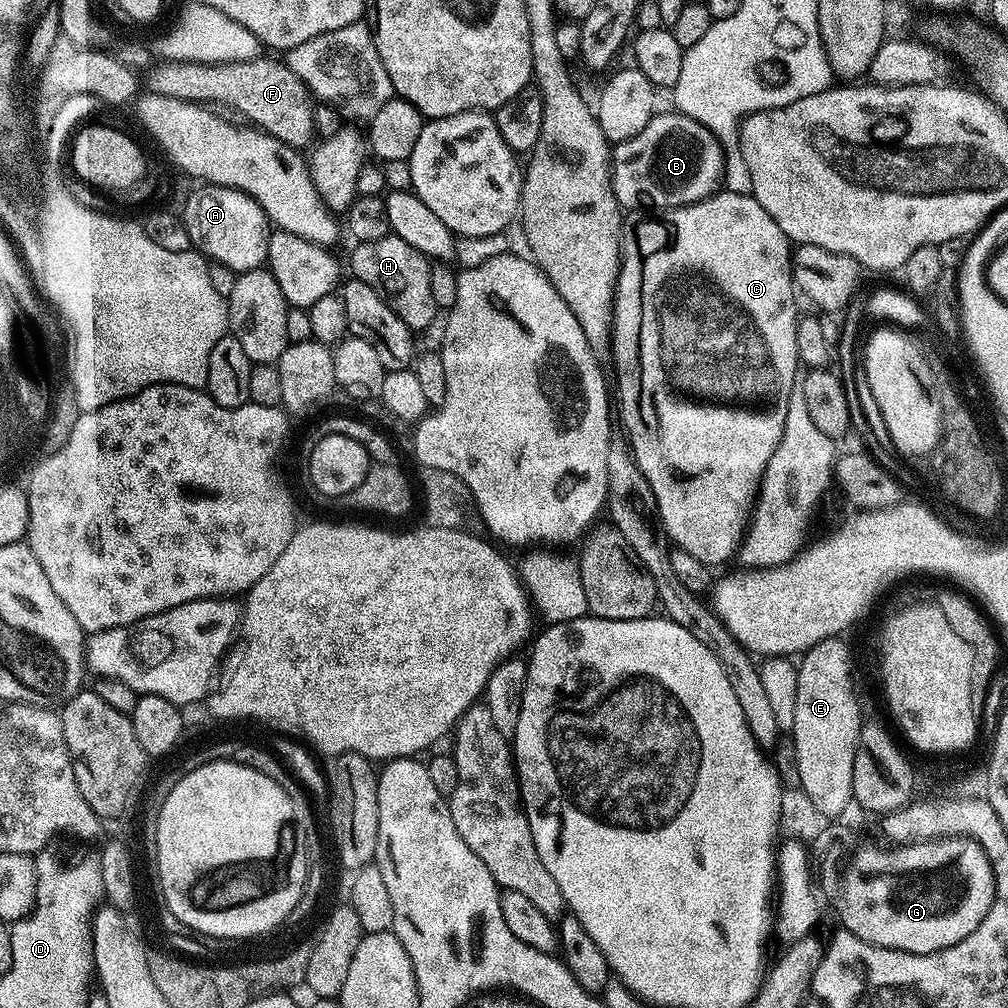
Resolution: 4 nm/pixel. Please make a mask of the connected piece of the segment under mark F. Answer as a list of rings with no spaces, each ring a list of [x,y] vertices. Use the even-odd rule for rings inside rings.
[[[261,54],[255,60],[229,64],[164,60],[160,64],[153,63],[147,69],[146,88],[154,94],[166,94],[166,98],[211,102],[213,105],[229,104],[234,111],[241,112],[248,119],[245,121],[249,125],[278,138],[286,146],[297,150],[307,149],[317,135],[314,96],[302,78],[292,73],[283,59],[267,60],[266,56]]]

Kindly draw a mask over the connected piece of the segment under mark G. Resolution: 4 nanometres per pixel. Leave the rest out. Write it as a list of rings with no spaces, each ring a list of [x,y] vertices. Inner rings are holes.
[[[978,843],[971,847],[972,852],[956,854],[958,864],[950,874],[906,886],[896,902],[894,898],[892,902],[838,902],[835,909],[844,923],[843,931],[862,938],[862,942],[910,954],[934,954],[962,942],[986,918],[994,899],[994,874],[986,850]]]

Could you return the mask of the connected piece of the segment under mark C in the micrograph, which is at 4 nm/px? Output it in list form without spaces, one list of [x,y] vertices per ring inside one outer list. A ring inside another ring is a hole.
[[[725,190],[717,191],[711,196],[707,196],[704,200],[699,200],[696,204],[691,204],[685,208],[670,208],[661,211],[659,214],[640,214],[648,216],[640,216],[633,224],[629,223],[622,233],[622,259],[620,261],[620,277],[616,279],[616,302],[614,305],[614,315],[612,318],[612,359],[616,364],[616,382],[620,386],[620,412],[624,415],[624,428],[626,439],[632,449],[632,453],[636,456],[638,466],[642,470],[642,474],[646,474],[646,482],[650,482],[650,486],[654,490],[654,498],[656,505],[660,511],[660,523],[671,543],[675,547],[686,550],[686,554],[694,554],[694,558],[698,558],[704,564],[709,566],[717,566],[716,564],[724,564],[731,556],[737,555],[738,549],[743,545],[746,539],[746,533],[750,528],[750,521],[754,515],[754,505],[758,500],[760,485],[764,478],[764,471],[770,462],[770,458],[774,454],[774,450],[782,442],[782,438],[786,435],[784,431],[784,423],[786,422],[786,410],[788,403],[792,397],[792,388],[798,382],[798,372],[796,376],[796,368],[801,367],[800,355],[798,354],[798,342],[796,341],[796,321],[798,319],[798,311],[796,312],[796,296],[797,289],[794,287],[792,278],[792,252],[790,251],[790,241],[784,231],[778,226],[778,222],[774,222],[774,218],[770,218],[770,214],[766,214],[766,210],[762,210],[762,206],[756,201],[755,196],[747,196],[746,194],[734,194]]]

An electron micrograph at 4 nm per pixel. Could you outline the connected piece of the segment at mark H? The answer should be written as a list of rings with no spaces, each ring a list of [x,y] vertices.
[[[389,234],[386,238],[378,238],[378,242],[359,242],[352,252],[351,275],[357,280],[366,282],[378,293],[378,298],[406,322],[413,333],[420,334],[436,320],[438,309],[433,296],[430,295],[430,260],[410,242],[402,242],[402,238]]]

